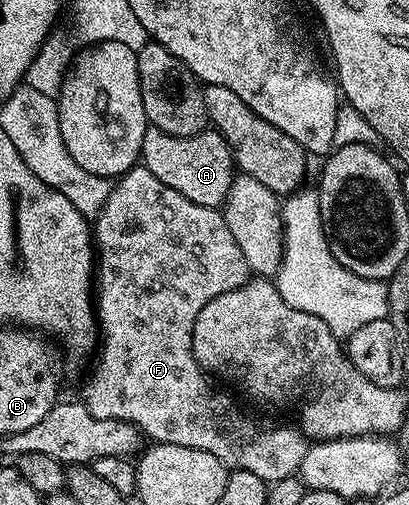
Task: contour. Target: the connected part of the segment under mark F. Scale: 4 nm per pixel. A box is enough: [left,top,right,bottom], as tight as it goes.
[81,165,309,485]

